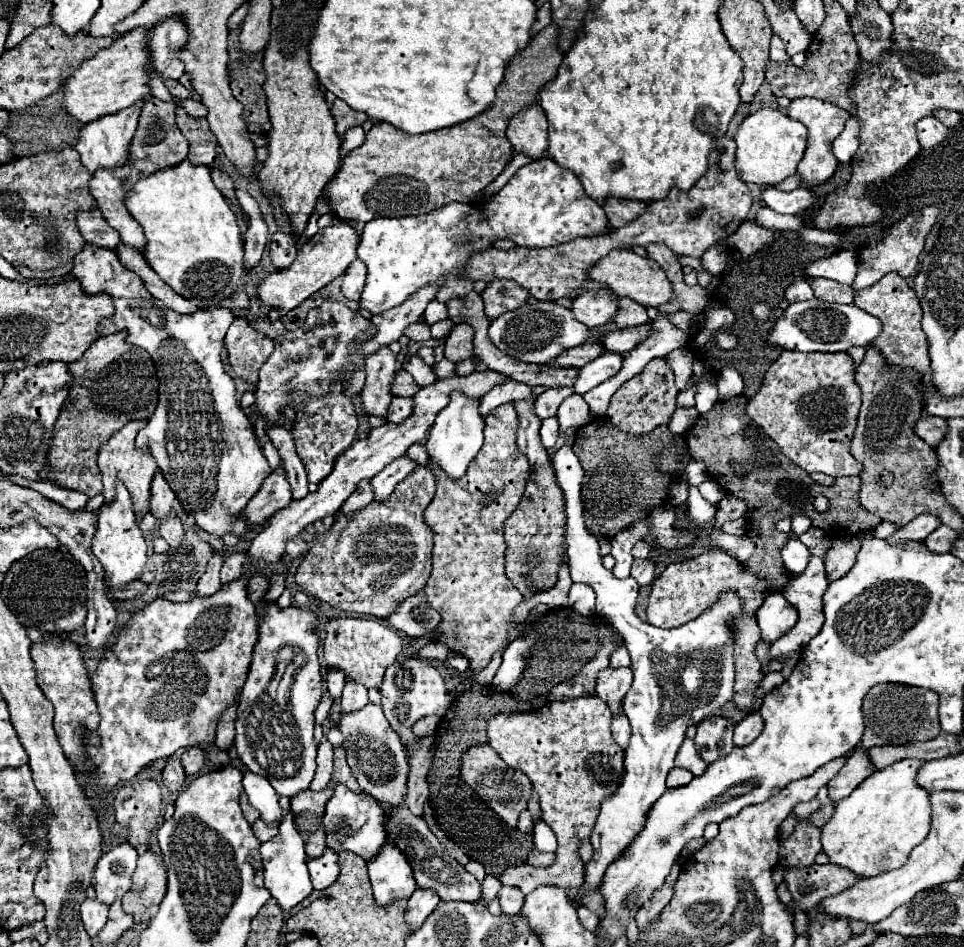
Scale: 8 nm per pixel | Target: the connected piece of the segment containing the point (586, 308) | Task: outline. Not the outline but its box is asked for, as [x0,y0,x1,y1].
[571,289,617,329]

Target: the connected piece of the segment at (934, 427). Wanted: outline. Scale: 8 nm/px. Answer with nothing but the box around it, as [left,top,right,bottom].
[915,415,947,447]

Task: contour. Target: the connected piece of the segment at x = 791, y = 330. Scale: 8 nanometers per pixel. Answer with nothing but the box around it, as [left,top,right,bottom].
[767,299,881,351]

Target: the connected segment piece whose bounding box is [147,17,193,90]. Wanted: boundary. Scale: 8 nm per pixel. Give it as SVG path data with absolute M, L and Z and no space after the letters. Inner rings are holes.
M179 17L159 23L149 33L147 49L151 53L151 67L165 79L179 79L187 89L192 90L192 83L187 73L183 74L183 63L177 53L187 43L189 31ZM182 75L182 76L181 76Z

